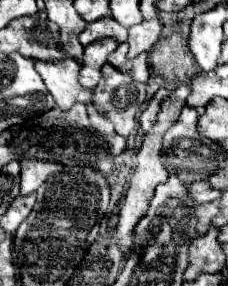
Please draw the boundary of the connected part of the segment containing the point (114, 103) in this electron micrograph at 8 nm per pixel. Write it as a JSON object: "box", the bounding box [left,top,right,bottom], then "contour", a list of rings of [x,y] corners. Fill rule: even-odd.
{"box":[94,63,146,137],"contour":[[[110,63],[102,69],[102,79],[94,89],[94,107],[114,123],[124,137],[136,129],[136,113],[146,105],[146,85],[132,81]]]}

